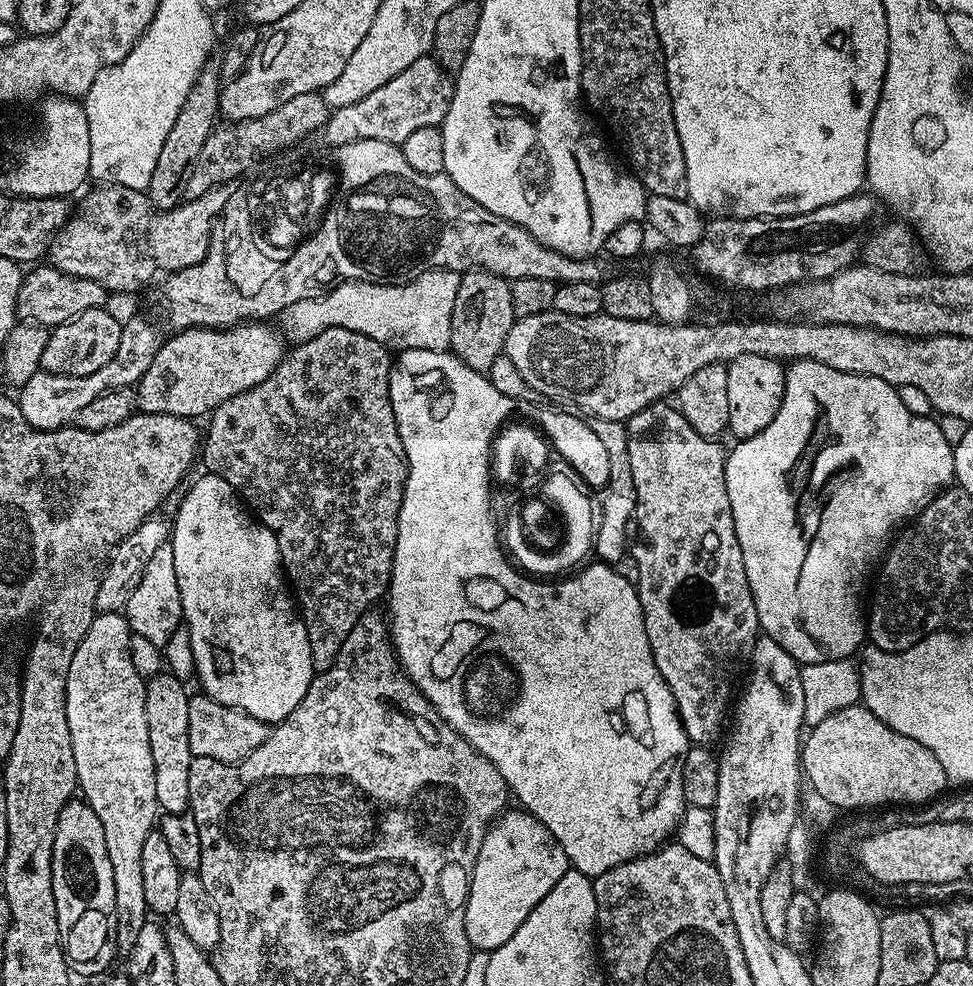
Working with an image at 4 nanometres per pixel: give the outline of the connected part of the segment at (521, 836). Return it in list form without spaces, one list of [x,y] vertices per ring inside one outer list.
[[[505,811],[488,825],[488,833],[478,850],[476,868],[472,872],[472,887],[468,890],[466,934],[473,949],[481,952],[493,952],[495,948],[502,946],[502,942],[510,942],[510,938],[514,938],[514,930],[518,930],[518,926],[526,922],[530,910],[534,910],[534,906],[538,906],[538,902],[542,902],[542,898],[546,898],[546,894],[554,890],[562,874],[570,871],[568,856],[554,834],[550,834],[550,830],[529,812],[512,811]]]

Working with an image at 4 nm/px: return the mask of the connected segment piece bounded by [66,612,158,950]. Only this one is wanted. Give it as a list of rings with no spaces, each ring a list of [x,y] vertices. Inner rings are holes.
[[[101,612],[90,622],[90,630],[86,630],[86,638],[78,642],[78,650],[74,650],[74,662],[70,662],[70,674],[66,678],[66,722],[70,726],[70,742],[74,746],[74,766],[76,782],[82,793],[84,803],[89,804],[98,814],[102,822],[102,834],[106,834],[106,854],[110,854],[110,867],[114,870],[114,906],[116,907],[116,946],[127,950],[134,946],[138,934],[146,927],[150,913],[146,906],[146,897],[142,887],[142,845],[146,838],[157,827],[158,805],[154,790],[154,754],[150,754],[150,734],[146,734],[146,683],[145,677],[134,670],[134,662],[130,662],[130,638],[134,635],[128,627],[128,617],[120,612]]]

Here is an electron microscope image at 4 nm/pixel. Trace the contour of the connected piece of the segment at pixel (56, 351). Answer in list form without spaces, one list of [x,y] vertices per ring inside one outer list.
[[[107,307],[91,308],[51,329],[46,351],[42,354],[41,369],[50,374],[67,376],[85,376],[94,374],[94,370],[102,370],[102,366],[106,366],[106,362],[118,354],[118,342],[122,338],[121,321],[116,321],[108,311]]]

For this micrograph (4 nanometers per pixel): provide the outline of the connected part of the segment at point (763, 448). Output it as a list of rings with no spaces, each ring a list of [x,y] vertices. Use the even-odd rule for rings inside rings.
[[[793,360],[784,368],[784,393],[780,399],[778,414],[772,416],[770,426],[739,441],[735,446],[737,448],[727,453],[724,462],[726,494],[730,494],[734,530],[738,534],[738,546],[742,546],[746,582],[750,582],[750,590],[754,594],[761,633],[778,642],[778,646],[782,646],[782,650],[786,650],[786,654],[790,654],[801,666],[855,657],[855,652],[857,651],[857,655],[861,651],[866,640],[866,616],[865,613],[860,613],[860,595],[864,592],[868,571],[877,567],[898,529],[907,525],[935,496],[940,495],[955,481],[954,445],[946,442],[939,423],[932,416],[910,414],[890,382],[877,376],[859,376],[834,370],[834,366],[822,366],[822,362]]]

